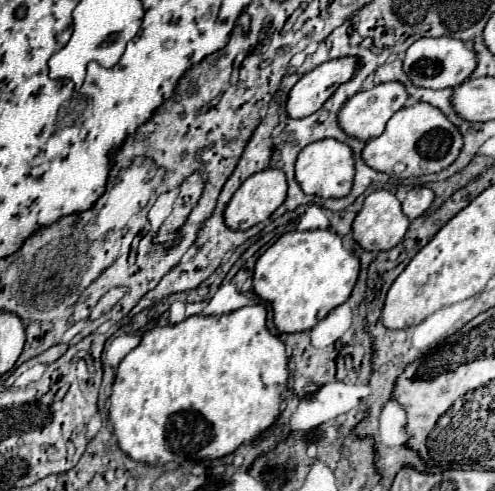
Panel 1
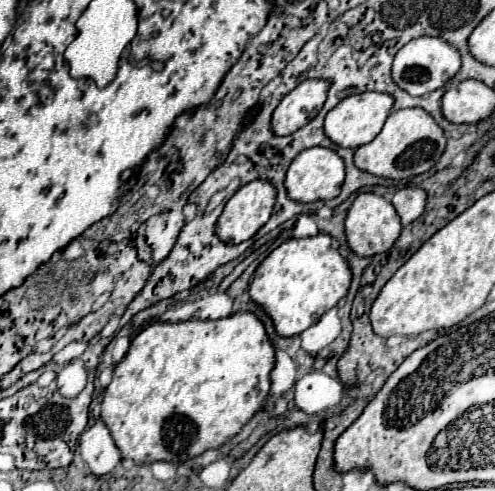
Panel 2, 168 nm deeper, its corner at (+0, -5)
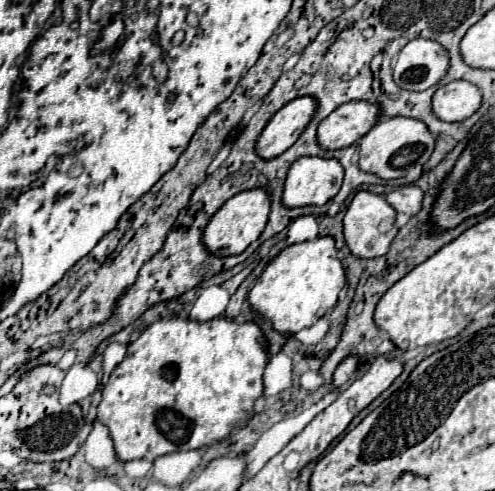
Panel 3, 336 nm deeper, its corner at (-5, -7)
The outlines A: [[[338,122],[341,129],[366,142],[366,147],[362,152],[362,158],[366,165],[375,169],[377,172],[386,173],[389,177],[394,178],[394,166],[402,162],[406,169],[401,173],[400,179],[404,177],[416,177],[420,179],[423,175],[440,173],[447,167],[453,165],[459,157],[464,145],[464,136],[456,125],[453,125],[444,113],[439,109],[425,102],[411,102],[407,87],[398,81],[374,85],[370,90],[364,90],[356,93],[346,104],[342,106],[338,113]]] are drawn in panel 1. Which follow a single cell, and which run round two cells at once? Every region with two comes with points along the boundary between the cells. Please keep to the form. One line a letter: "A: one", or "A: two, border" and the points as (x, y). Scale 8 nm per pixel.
A: two, border (409, 102), (387, 121), (378, 136), (371, 138), (367, 142)

